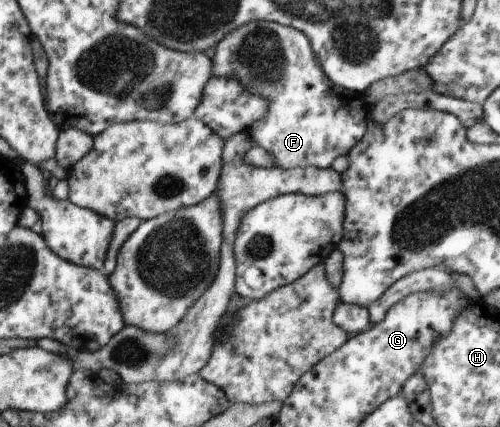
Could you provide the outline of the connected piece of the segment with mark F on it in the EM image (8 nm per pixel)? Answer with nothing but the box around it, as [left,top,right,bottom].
[213,20,370,168]

